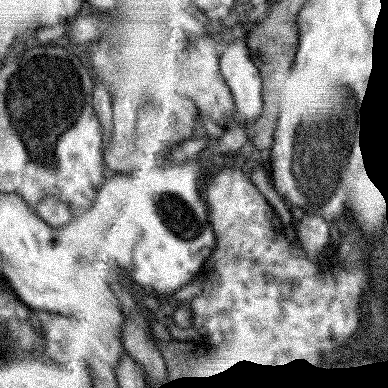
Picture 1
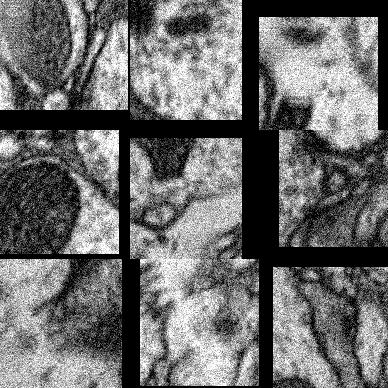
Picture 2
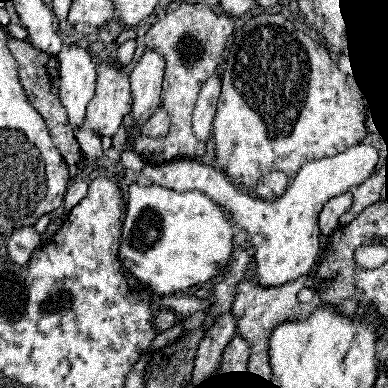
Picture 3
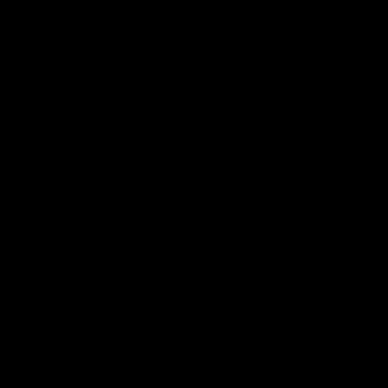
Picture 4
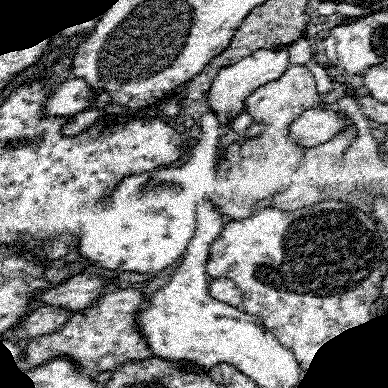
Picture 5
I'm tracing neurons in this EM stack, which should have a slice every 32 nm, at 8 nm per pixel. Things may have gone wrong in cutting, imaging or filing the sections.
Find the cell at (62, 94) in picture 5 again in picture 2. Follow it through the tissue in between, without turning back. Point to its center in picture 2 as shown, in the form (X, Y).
(55, 104)

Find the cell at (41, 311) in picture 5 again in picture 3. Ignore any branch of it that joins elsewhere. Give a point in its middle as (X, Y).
(236, 355)

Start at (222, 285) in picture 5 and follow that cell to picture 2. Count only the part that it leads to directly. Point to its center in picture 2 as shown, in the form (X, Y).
(158, 217)

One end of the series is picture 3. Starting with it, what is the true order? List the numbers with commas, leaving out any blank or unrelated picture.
3, 2, 1, 5

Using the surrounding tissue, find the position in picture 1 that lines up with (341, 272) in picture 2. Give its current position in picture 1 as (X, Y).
(255, 4)

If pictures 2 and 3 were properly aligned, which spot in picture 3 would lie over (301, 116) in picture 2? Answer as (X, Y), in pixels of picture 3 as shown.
(153, 235)

